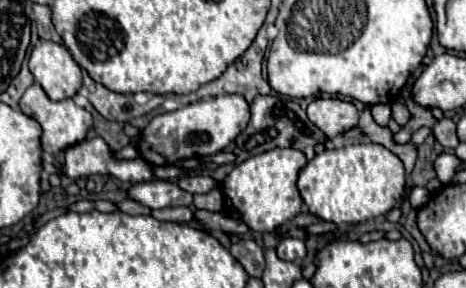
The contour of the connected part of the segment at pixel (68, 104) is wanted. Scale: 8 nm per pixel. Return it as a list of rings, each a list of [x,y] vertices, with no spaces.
[[[31,84],[25,90],[25,94],[21,96],[19,108],[21,108],[21,112],[25,116],[31,116],[33,120],[37,120],[41,124],[41,128],[43,128],[41,146],[43,146],[43,152],[49,152],[49,154],[57,154],[57,152],[77,144],[77,142],[81,142],[85,138],[87,130],[93,126],[93,118],[91,118],[91,114],[85,108],[75,106],[75,102],[71,98],[59,100],[59,102],[49,100],[39,84]]]

